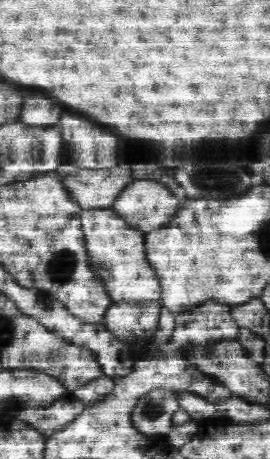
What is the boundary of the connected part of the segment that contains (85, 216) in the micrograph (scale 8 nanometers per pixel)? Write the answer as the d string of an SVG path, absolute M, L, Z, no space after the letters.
M105 208L83 210L81 224L83 224L85 242L87 242L85 246L87 260L89 262L95 260L95 264L91 264L91 267L95 270L96 276L103 280L103 286L112 302L161 304L162 285L143 252L144 233L137 230L139 232L137 234L115 212Z

